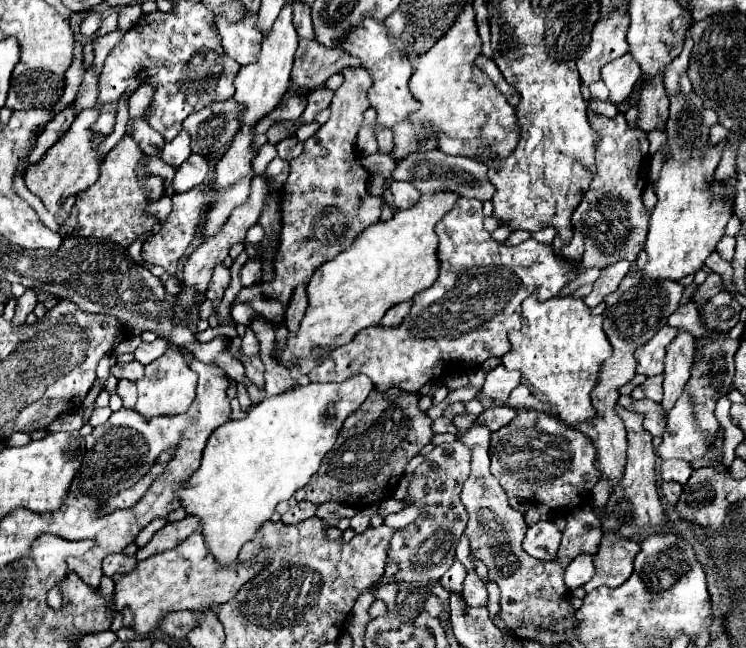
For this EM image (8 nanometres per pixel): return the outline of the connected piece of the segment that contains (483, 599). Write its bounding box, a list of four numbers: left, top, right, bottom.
[464,571,488,607]

